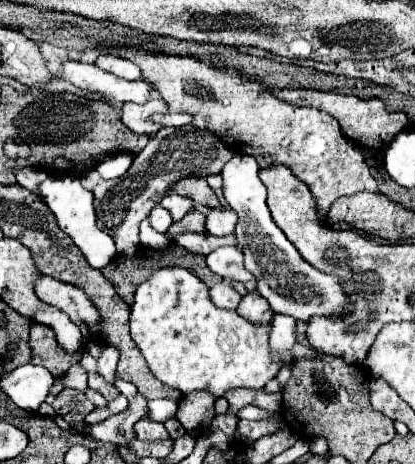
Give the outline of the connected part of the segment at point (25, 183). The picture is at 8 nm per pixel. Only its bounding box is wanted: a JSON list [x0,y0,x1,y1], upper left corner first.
[17,167,47,193]

